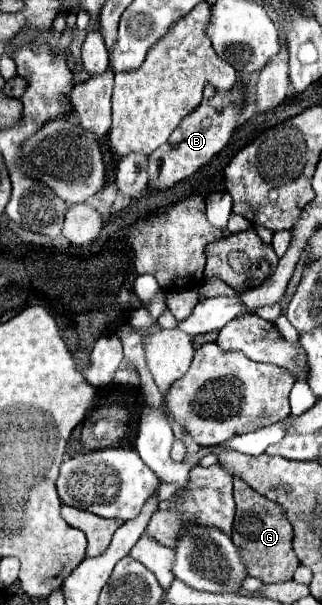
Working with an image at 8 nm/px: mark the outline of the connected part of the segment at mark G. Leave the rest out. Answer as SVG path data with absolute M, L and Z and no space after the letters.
M238 477L234 479L234 501L236 517L230 537L240 551L240 559L246 565L248 575L258 577L262 583L290 581L298 567L298 559L292 551L292 527L284 511L276 503L268 501L264 495L258 495Z

